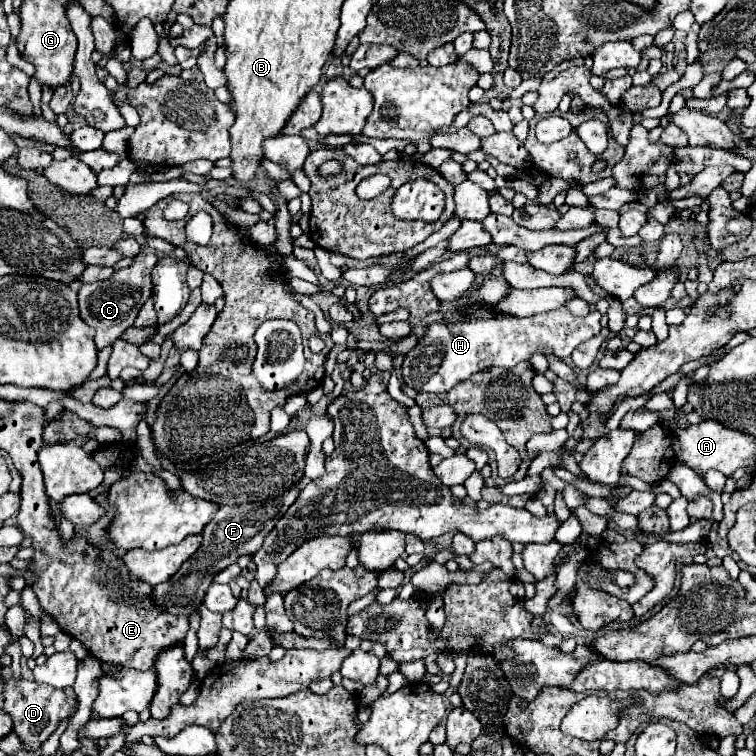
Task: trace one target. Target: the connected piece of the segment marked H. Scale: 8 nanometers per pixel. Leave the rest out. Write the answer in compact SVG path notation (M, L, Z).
M489 276L471 294L467 304L457 304L455 314L461 322L431 322L427 332L419 338L417 346L405 354L401 364L403 380L417 392L445 392L457 382L483 372L493 366L513 368L519 362L529 362L533 354L555 356L565 360L577 348L577 344L600 333L601 313L590 312L586 317L573 316L567 308L559 308L545 314L535 314L527 318L513 318L509 314L495 314L493 318L473 318L477 306L497 306L509 292L509 284L503 276Z

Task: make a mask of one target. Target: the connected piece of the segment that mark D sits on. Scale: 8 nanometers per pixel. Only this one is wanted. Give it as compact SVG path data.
M1 668L3 678L3 710L13 718L13 732L19 736L19 740L25 744L27 752L37 752L43 742L57 730L61 720L67 720L77 710L77 696L73 688L53 688L43 686L37 682L29 682L25 678L13 680L11 668Z

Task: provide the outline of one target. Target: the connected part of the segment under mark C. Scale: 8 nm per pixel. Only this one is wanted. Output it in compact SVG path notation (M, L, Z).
M141 252L135 256L133 266L117 270L113 278L101 280L95 284L83 284L79 290L79 308L81 308L81 318L97 330L95 334L95 344L97 348L105 348L113 344L121 332L125 332L129 326L133 326L133 320L141 306L147 302L147 298L153 292L153 282L151 282L151 270L157 264L155 252Z

